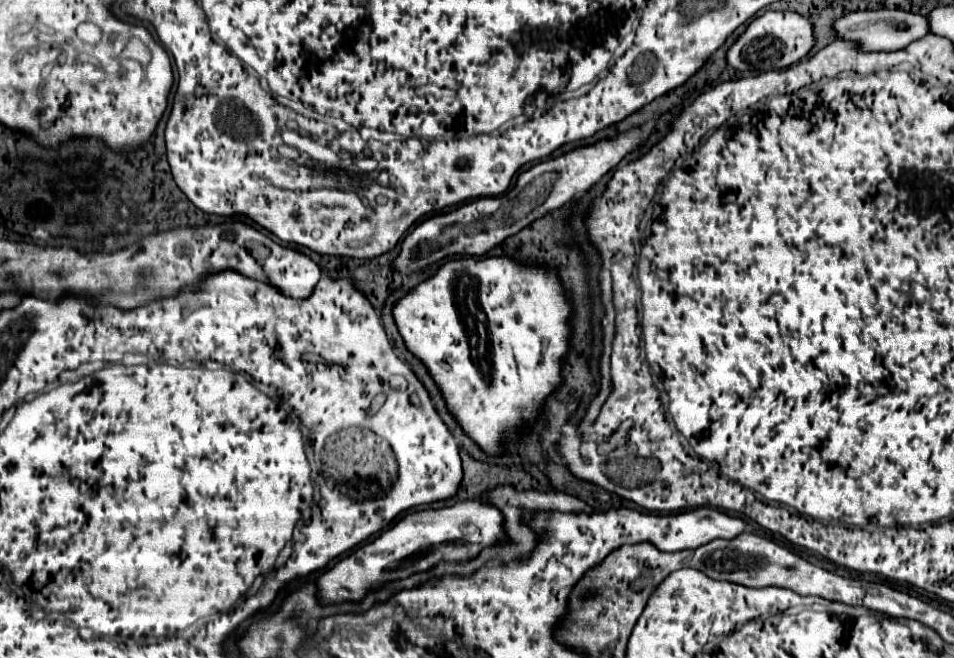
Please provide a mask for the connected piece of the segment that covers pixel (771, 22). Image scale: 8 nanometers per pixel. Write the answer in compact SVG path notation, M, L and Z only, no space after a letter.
M767 11L763 17L755 19L747 31L737 39L737 43L727 51L727 65L737 71L771 71L785 69L791 63L807 59L815 45L815 31L809 17L795 11Z

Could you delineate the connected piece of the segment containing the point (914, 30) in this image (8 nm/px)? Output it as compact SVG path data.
M879 9L879 11L853 11L835 23L835 31L843 39L857 39L861 43L863 51L895 51L903 49L915 39L925 37L929 31L929 19L925 15L915 15L907 11L889 11L889 9Z

